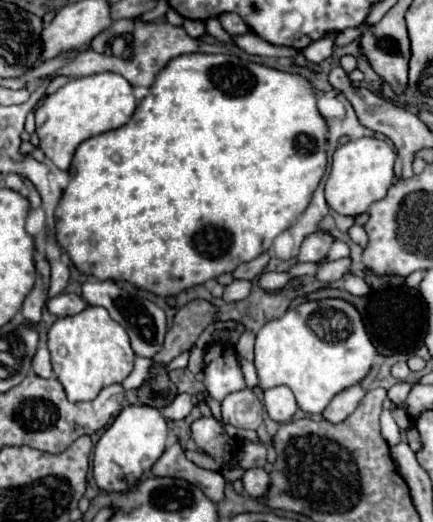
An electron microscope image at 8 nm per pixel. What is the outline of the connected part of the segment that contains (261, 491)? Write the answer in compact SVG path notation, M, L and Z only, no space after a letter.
M252 468L252 470L246 470L246 474L242 476L242 482L244 482L244 490L248 496L260 500L268 494L268 488L270 488L270 476L262 470L262 468Z

